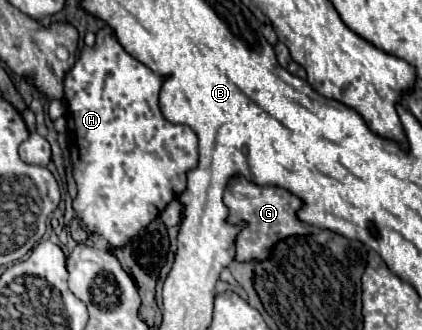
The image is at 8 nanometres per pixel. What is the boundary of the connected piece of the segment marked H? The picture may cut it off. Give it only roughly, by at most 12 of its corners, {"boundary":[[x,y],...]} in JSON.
{"boundary":[[111,29],[65,77],[83,227],[123,247],[187,185],[197,135]]}

